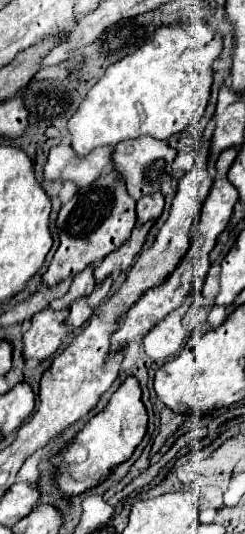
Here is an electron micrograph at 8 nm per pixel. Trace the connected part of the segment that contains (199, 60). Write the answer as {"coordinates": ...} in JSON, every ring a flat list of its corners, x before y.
{"coordinates":[[204,21,162,25,156,29,154,37,142,45,138,51,122,57,106,69,102,79,88,91,86,99,80,103,78,111,68,123,72,133,72,147,78,155,88,155,96,147,116,145,124,139,134,139,140,135,150,135,154,139,168,139,174,133,186,129,194,119,204,115,210,85,212,85,212,65,222,53,222,37,210,29]]}

